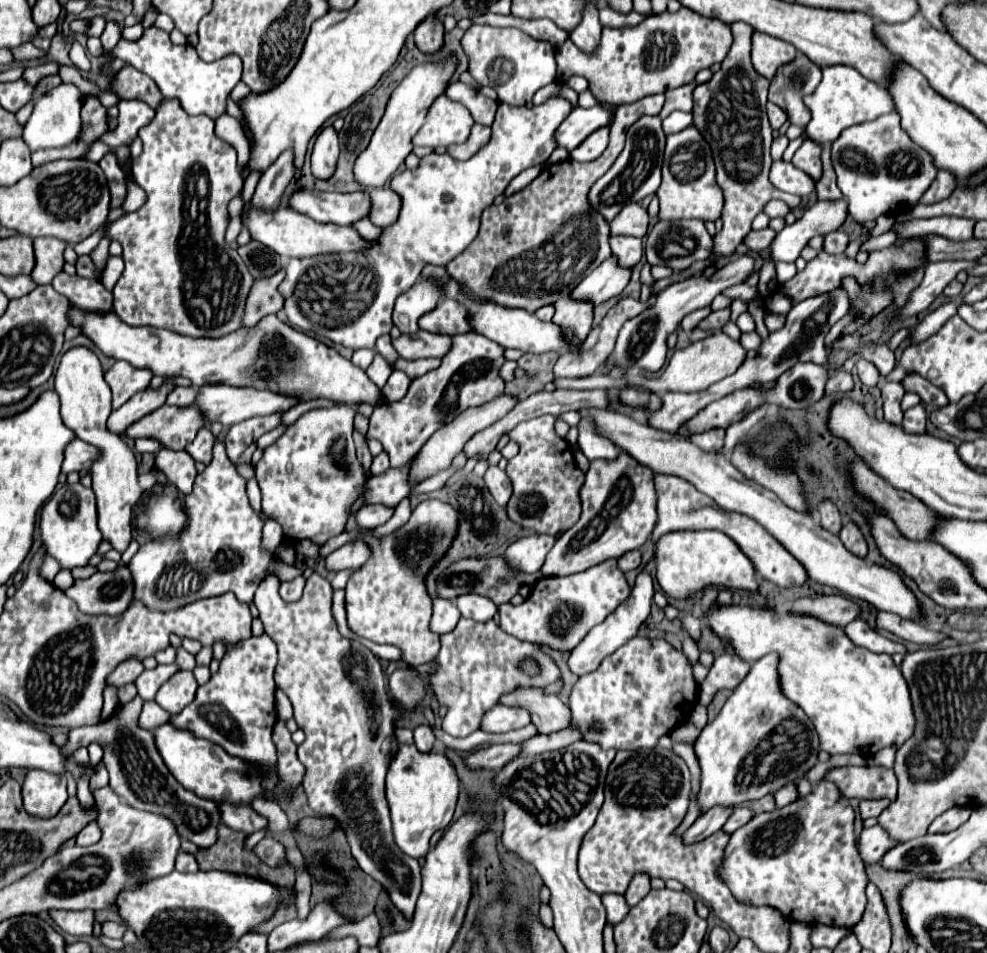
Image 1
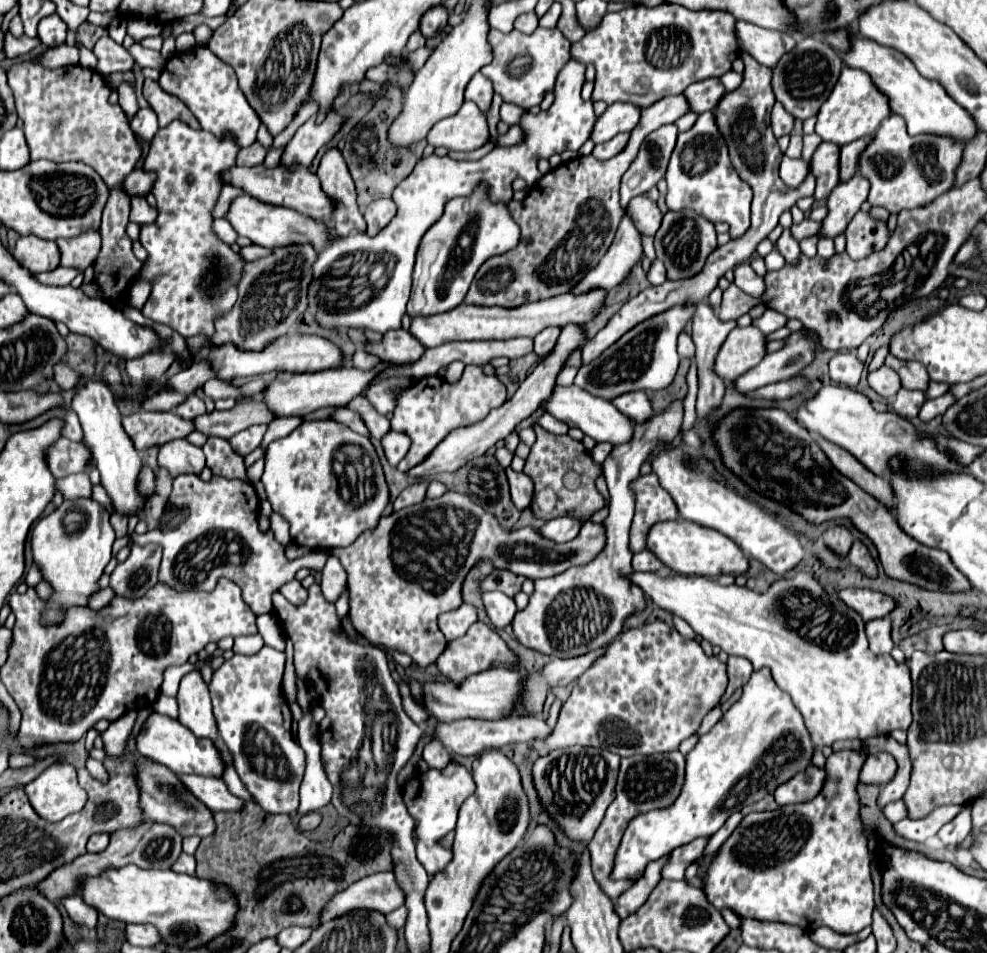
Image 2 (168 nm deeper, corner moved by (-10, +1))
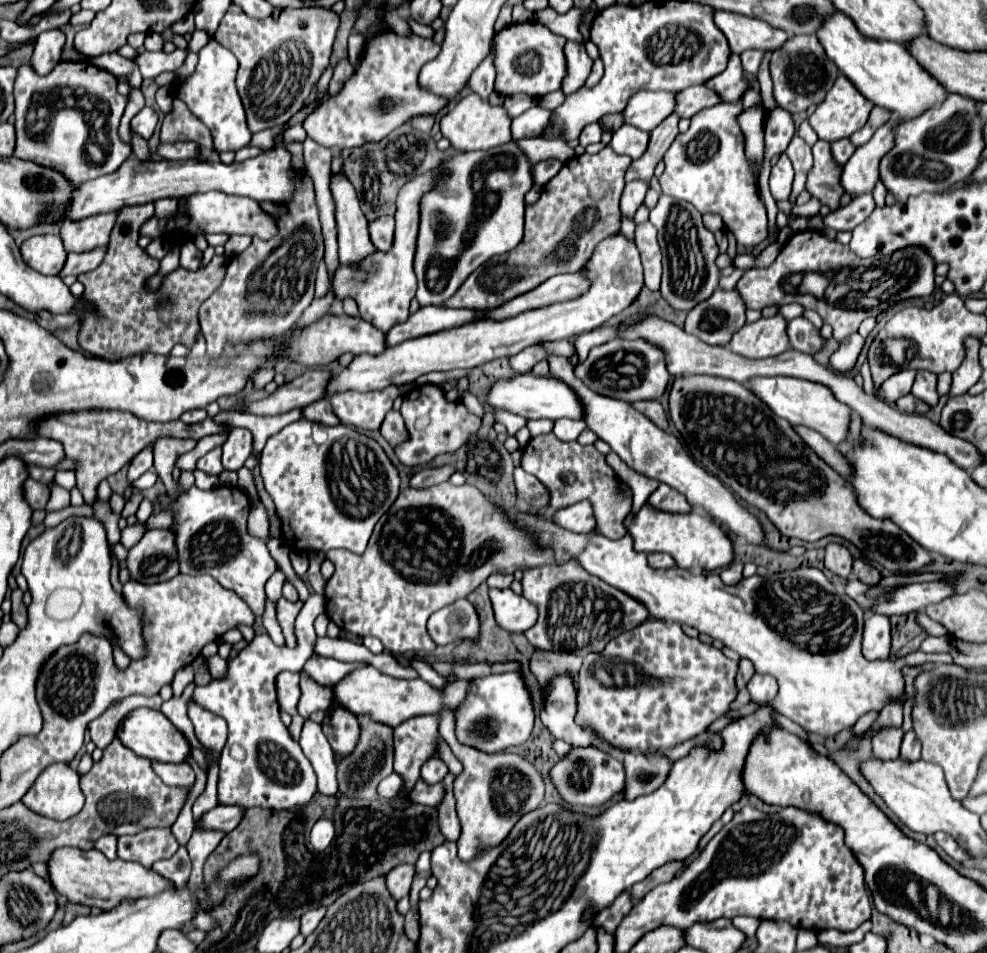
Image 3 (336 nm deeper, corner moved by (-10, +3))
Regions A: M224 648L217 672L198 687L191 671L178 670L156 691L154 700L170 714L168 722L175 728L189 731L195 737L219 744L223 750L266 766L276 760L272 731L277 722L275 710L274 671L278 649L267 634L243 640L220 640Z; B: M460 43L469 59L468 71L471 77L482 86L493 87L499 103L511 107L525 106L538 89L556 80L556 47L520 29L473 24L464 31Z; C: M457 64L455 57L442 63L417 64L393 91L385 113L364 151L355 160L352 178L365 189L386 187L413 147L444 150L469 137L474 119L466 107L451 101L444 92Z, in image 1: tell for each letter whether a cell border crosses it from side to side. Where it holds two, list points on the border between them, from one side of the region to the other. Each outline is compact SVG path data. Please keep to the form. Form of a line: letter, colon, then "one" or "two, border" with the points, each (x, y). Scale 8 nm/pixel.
A: two, border (198, 687), (190, 701), (181, 710), (170, 715)
B: one
C: two, border (443, 94), (439, 94), (427, 108), (422, 124), (412, 137), (411, 143), (414, 146)

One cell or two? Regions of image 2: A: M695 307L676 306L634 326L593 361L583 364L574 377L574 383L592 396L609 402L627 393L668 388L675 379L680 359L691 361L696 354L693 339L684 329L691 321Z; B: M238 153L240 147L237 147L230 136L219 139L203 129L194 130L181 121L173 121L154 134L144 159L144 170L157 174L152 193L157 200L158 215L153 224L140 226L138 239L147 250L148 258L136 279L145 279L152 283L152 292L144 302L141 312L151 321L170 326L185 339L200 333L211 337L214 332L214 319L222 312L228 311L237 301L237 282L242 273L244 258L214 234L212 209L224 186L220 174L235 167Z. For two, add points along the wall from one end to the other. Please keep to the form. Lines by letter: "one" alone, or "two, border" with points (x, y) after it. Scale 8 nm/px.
A: two, border (684, 330), (677, 335), (676, 340), (676, 351), (680, 358)
B: one

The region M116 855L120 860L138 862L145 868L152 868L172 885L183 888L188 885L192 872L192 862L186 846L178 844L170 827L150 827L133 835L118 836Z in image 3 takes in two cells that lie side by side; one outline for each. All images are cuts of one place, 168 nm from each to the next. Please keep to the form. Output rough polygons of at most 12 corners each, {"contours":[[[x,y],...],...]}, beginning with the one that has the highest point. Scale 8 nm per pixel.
{"contours":[[[170,827],[118,836],[116,855],[149,869],[179,845]],[[179,845],[171,858],[152,870],[176,887],[188,885],[192,862]]]}

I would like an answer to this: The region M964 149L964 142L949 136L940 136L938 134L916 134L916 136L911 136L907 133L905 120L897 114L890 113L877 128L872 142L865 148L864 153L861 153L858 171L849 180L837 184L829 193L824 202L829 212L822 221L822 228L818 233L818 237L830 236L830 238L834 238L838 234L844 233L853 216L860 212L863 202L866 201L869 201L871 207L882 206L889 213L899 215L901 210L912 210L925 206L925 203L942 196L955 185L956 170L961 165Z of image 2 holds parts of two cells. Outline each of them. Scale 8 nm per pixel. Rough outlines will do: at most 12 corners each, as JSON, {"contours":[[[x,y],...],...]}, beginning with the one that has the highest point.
{"contours":[[[892,114],[861,153],[868,201],[912,210],[955,185],[965,143]],[[861,171],[837,184],[824,202],[829,212],[818,237],[844,233],[868,201]]]}

